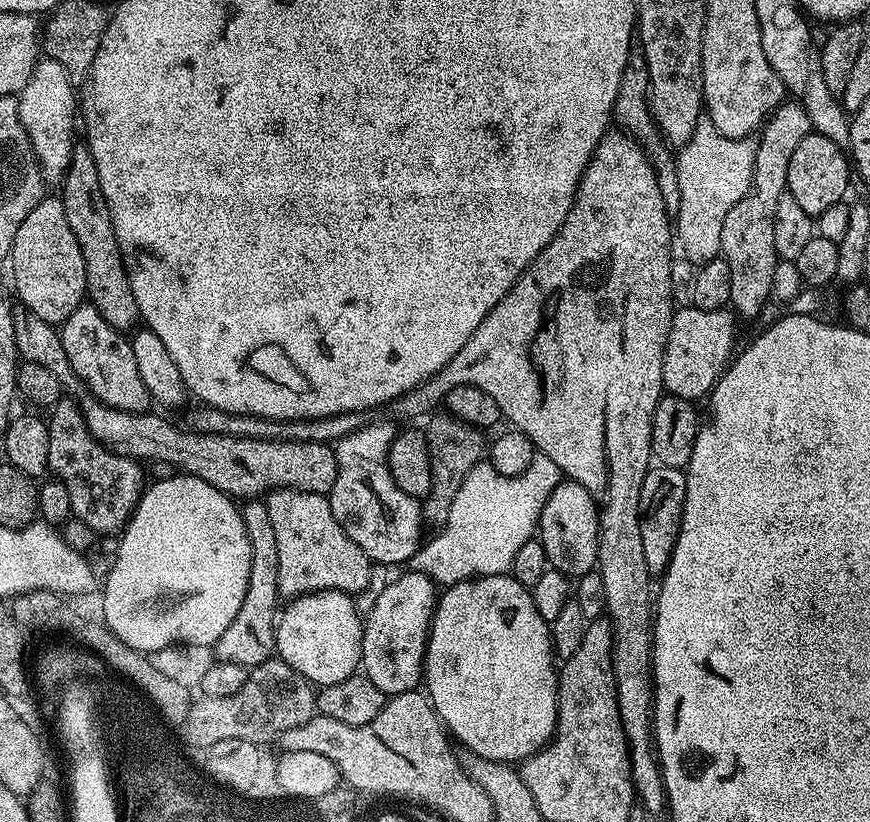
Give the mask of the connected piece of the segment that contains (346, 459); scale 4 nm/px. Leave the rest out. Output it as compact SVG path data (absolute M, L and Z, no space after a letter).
M368 424L358 427L354 434L335 441L338 478L328 493L330 510L338 518L338 526L358 545L373 565L404 564L420 549L420 531L426 528L421 501L398 490L398 482L390 474L388 451L398 431L397 425Z

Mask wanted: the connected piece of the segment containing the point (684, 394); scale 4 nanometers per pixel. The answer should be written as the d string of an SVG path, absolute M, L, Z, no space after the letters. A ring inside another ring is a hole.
M677 307L672 313L672 325L668 331L668 341L664 347L664 387L669 393L683 400L700 402L707 397L714 385L720 381L724 369L733 359L732 347L736 344L737 317L727 307L714 310L701 308Z

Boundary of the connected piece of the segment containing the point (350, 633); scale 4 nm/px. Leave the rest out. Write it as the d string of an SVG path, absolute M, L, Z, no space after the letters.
M318 592L289 603L292 605L285 612L283 609L276 621L275 655L285 660L295 672L307 678L309 684L320 688L334 686L334 682L342 682L357 675L362 664L364 622L362 612L356 609L352 600L355 599L347 592Z

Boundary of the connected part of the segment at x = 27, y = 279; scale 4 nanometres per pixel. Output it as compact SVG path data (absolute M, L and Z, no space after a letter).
M45 195L44 199L26 214L26 222L18 226L10 253L12 260L12 280L16 283L16 292L27 311L47 324L59 326L82 303L85 303L88 287L86 286L86 262L82 262L82 250L70 222L66 222L64 201Z

